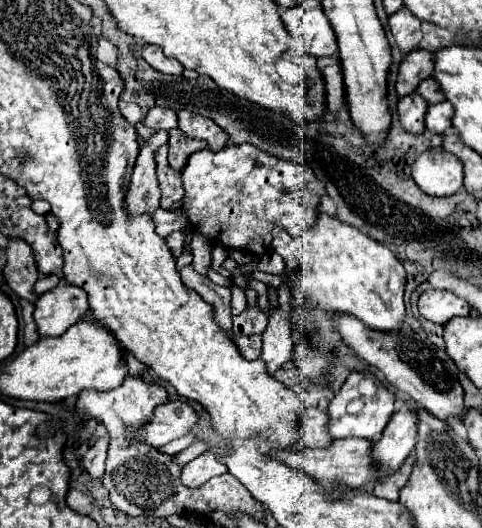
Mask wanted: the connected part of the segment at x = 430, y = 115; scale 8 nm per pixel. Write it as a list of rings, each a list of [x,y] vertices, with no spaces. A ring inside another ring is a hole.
[[[449,102],[429,106],[425,114],[427,132],[443,134],[447,128],[451,128],[451,118],[453,118],[453,106],[449,106]]]

